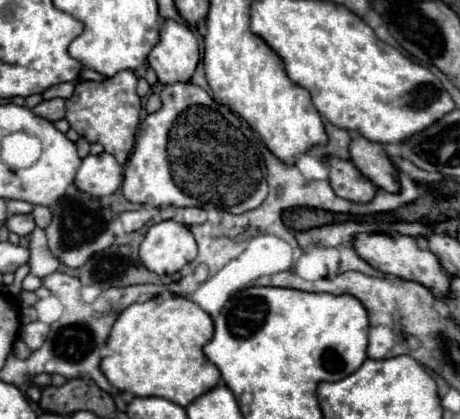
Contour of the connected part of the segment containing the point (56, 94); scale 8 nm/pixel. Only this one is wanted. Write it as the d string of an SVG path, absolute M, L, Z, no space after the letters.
M66 82L66 84L56 84L54 88L48 88L42 96L44 100L52 100L52 98L70 98L74 92L74 82Z

